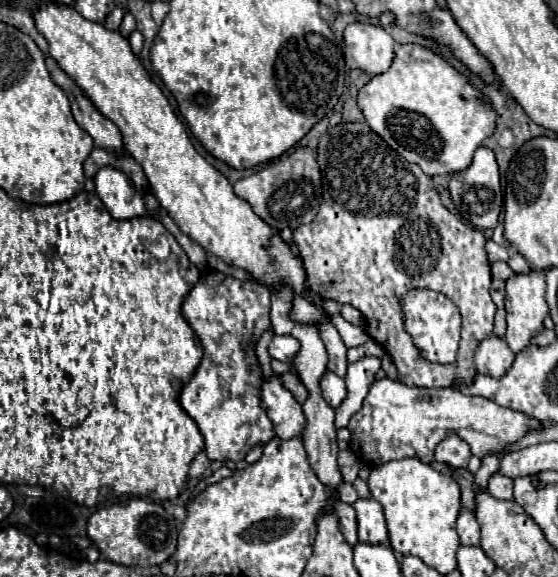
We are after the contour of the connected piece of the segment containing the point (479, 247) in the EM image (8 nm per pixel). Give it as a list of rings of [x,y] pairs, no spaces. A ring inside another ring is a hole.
[[[343,122],[343,124],[337,124],[333,128],[329,128],[327,134],[321,136],[321,142],[319,142],[319,154],[317,154],[317,160],[319,160],[319,166],[321,166],[321,172],[323,172],[323,200],[321,200],[321,206],[319,206],[319,212],[315,216],[313,222],[309,224],[303,224],[299,228],[295,228],[293,232],[293,242],[297,244],[299,252],[301,252],[301,258],[303,258],[303,264],[305,264],[305,270],[307,270],[307,280],[309,280],[309,288],[311,292],[315,292],[319,298],[323,300],[335,300],[339,304],[351,304],[355,310],[359,310],[365,318],[365,332],[391,356],[393,364],[397,366],[399,370],[399,378],[403,384],[407,386],[423,386],[423,388],[445,388],[445,386],[451,386],[455,382],[455,378],[461,378],[461,380],[469,380],[473,374],[475,374],[475,364],[473,364],[473,352],[477,348],[477,344],[487,338],[491,332],[493,332],[493,316],[495,316],[495,304],[489,296],[489,286],[491,286],[491,268],[489,268],[489,260],[487,260],[487,252],[485,252],[485,236],[481,230],[473,230],[469,224],[465,224],[461,218],[457,218],[455,214],[451,214],[437,190],[433,188],[433,182],[427,174],[421,172],[421,168],[417,164],[411,164],[407,162],[401,154],[397,154],[393,148],[389,148],[371,128],[367,122]],[[407,226],[407,244],[403,242],[405,236],[399,236],[399,232],[403,232],[403,228]],[[411,288],[429,288],[429,290],[437,290],[437,292],[443,292],[445,296],[449,296],[455,306],[459,308],[461,316],[463,316],[463,326],[461,326],[461,350],[457,352],[457,360],[453,364],[447,364],[447,366],[441,366],[441,364],[429,364],[425,362],[417,348],[413,346],[411,342],[411,336],[403,330],[403,318],[401,318],[401,310],[399,310],[399,300],[401,296],[411,290]]]

